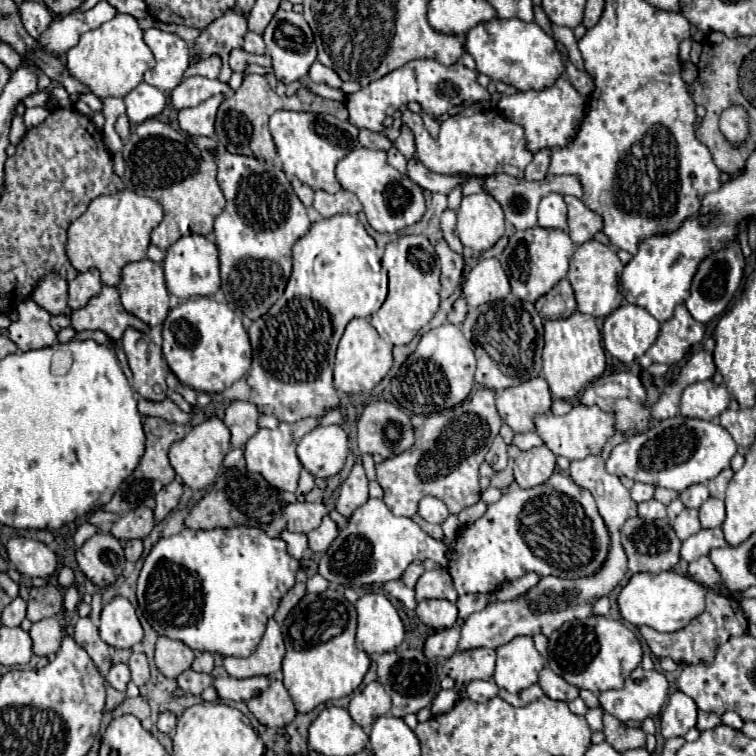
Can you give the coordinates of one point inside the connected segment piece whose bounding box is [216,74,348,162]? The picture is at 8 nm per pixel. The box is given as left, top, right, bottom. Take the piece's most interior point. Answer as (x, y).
(242, 123)

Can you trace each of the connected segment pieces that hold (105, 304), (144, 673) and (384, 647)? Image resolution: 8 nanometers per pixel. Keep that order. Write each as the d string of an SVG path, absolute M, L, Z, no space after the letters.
M102 286L100 294L92 298L84 308L72 312L72 328L76 332L82 330L102 330L108 334L112 340L120 340L124 330L128 326L140 330L140 332L150 332L150 326L140 322L134 314L128 314L122 304L120 304L120 294L114 286Z
M132 652L128 666L132 672L132 682L136 686L144 686L150 680L150 668L148 668L148 660L144 652Z
M366 592L356 602L358 632L356 646L366 654L384 654L394 650L404 640L404 624L382 592Z

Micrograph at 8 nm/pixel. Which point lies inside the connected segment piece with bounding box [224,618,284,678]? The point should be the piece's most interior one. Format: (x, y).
(267, 660)

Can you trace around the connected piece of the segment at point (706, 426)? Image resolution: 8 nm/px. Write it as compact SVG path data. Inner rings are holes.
M674 416L614 446L606 462L606 470L614 476L628 476L636 482L648 482L682 492L692 484L706 484L708 480L716 478L724 468L730 468L730 460L734 454L736 444L720 424Z

